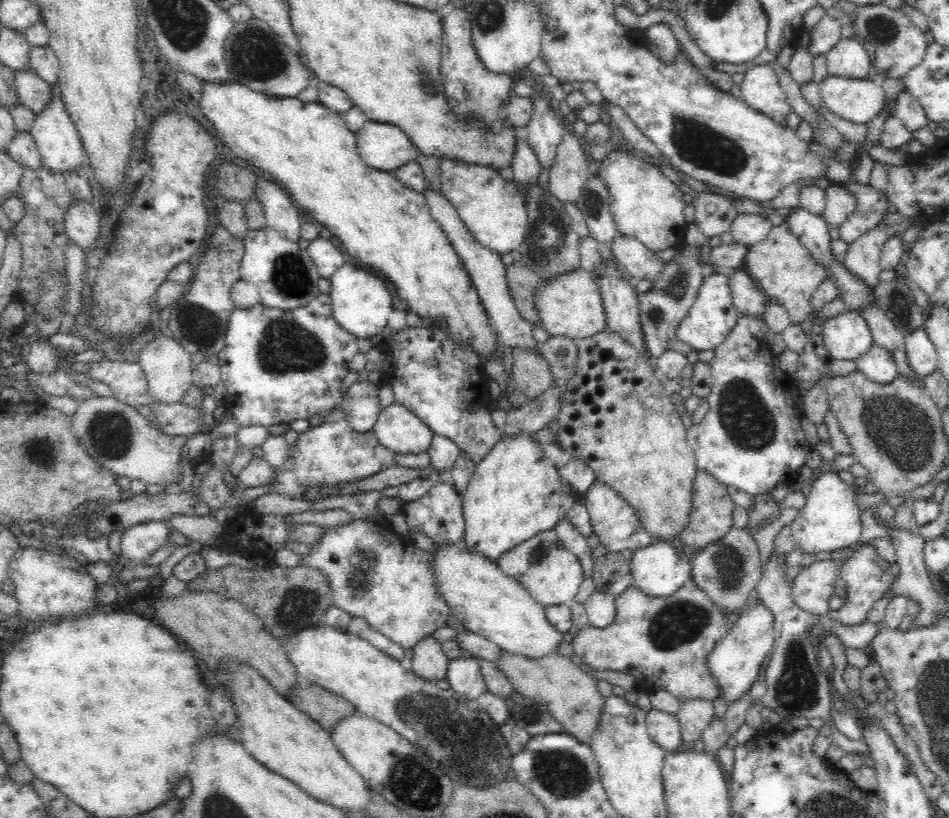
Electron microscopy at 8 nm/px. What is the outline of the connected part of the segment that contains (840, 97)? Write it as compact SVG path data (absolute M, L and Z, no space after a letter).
M828 74L818 86L824 107L854 124L869 124L875 114L885 111L887 97L877 81Z

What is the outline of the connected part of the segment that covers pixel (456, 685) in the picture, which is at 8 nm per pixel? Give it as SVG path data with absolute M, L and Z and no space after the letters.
M465 655L449 661L445 678L450 689L468 699L476 699L481 692L487 690L474 656Z

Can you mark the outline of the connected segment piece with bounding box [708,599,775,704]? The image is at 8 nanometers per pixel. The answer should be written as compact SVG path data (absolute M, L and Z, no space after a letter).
M758 599L739 614L732 630L726 633L714 652L708 656L708 667L720 683L720 695L725 696L729 704L740 698L745 690L750 689L756 678L761 677L760 668L764 668L774 646L774 622L774 613Z

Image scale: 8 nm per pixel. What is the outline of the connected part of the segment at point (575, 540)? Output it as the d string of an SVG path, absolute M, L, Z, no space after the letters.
M566 514L555 524L555 529L561 543L580 559L584 576L590 577L593 572L593 558L587 537L576 530L576 527L572 525L572 521L566 517Z

